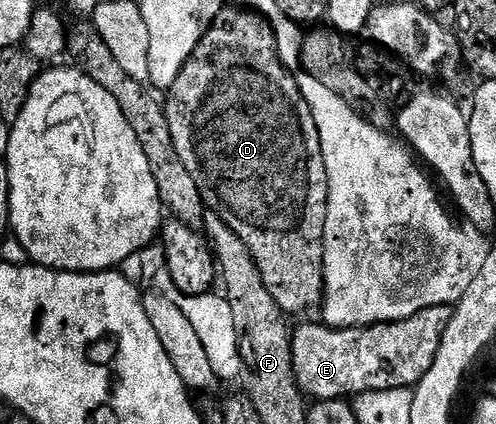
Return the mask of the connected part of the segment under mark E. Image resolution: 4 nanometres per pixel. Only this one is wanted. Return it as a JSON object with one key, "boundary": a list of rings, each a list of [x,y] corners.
{"boundary":[[[448,304],[443,306],[431,306],[427,310],[419,310],[419,314],[415,314],[411,318],[403,318],[396,320],[390,324],[369,324],[365,328],[331,328],[324,322],[318,324],[305,324],[301,329],[292,333],[293,341],[293,369],[295,370],[295,378],[297,385],[301,391],[305,393],[310,401],[319,400],[344,400],[346,398],[354,398],[353,396],[361,396],[357,398],[365,398],[368,392],[397,392],[400,388],[416,389],[417,383],[424,378],[427,370],[431,370],[431,364],[435,362],[435,356],[439,354],[439,346],[443,342],[443,334],[447,330],[447,326],[453,317],[453,308]]]}

